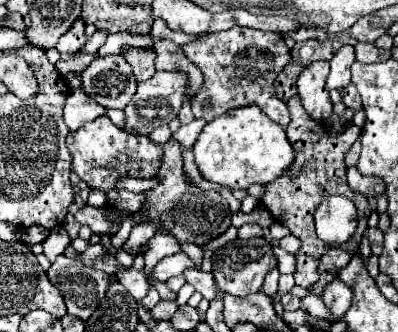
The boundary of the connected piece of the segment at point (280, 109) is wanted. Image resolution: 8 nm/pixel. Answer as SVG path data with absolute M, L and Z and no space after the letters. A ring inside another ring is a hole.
M234 26L232 30L226 32L204 34L194 42L184 44L182 50L188 56L188 60L194 62L204 74L204 84L192 98L194 118L204 118L206 122L210 122L228 110L256 104L264 114L268 114L270 120L274 120L282 128L288 126L290 122L288 106L280 102L276 98L276 92L272 90L276 74L290 62L290 50L280 34ZM206 98L212 100L212 110L202 108L202 102Z

